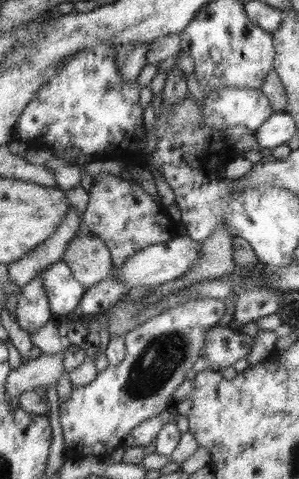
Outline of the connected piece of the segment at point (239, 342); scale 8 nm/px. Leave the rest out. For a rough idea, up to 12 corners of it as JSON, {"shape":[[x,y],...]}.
{"shape":[[216,325],[206,331],[201,356],[221,373],[247,358],[247,333]]}

